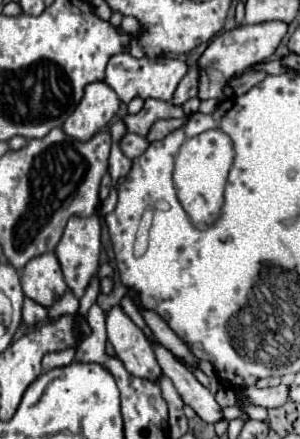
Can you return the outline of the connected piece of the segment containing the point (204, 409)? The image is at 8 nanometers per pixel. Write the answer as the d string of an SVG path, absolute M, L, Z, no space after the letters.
M154 341L152 349L156 353L156 359L158 359L164 375L174 383L182 401L186 405L190 405L202 421L206 421L206 423L220 421L222 419L222 407L216 403L214 395L204 385L200 385L200 381L194 377L194 373L160 343Z

